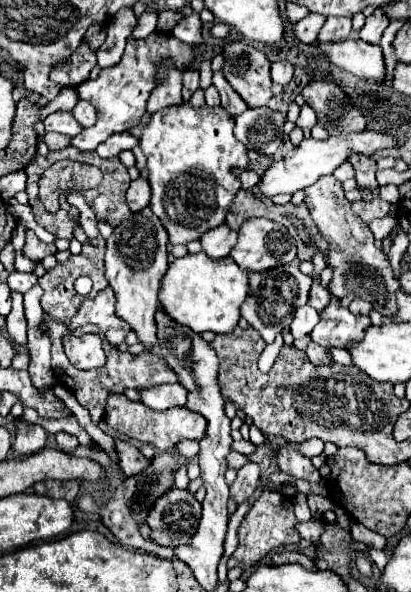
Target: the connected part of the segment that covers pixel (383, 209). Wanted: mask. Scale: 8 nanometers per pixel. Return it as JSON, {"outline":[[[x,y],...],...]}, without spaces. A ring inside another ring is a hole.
{"outline":[[[372,199],[372,201],[356,201],[352,203],[352,211],[364,221],[370,223],[372,219],[380,219],[386,217],[390,213],[390,203],[382,201],[382,199]]]}

